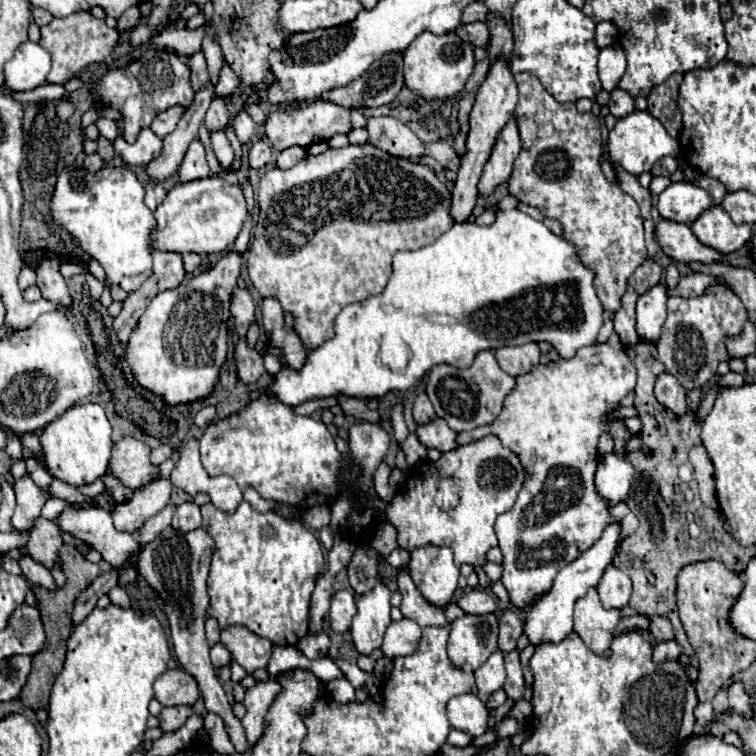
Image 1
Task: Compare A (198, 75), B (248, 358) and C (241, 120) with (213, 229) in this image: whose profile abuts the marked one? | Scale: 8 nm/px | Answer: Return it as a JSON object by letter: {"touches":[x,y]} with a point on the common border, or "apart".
{"A":"apart","B":"apart","C":"apart"}

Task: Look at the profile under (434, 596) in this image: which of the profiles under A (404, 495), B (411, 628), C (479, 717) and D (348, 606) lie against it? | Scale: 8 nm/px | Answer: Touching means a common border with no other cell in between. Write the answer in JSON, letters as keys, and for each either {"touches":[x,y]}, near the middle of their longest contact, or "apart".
{"A":{"touches":[440,545]},"B":"apart","C":"apart","D":"apart"}

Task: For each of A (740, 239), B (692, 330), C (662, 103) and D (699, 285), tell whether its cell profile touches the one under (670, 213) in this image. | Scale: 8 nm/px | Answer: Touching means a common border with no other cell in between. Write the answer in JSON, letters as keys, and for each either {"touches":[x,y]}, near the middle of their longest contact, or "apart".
{"A":{"touches":[701,213]},"B":"apart","C":"apart","D":"apart"}

